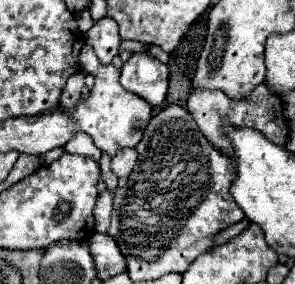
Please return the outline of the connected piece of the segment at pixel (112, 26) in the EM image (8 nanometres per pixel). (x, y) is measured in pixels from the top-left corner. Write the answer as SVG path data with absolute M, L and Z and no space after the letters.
M101 18L87 34L85 34L85 42L91 44L95 48L95 54L99 58L99 62L103 66L111 64L113 58L119 54L119 46L121 46L121 36L117 30L115 20L111 18Z

